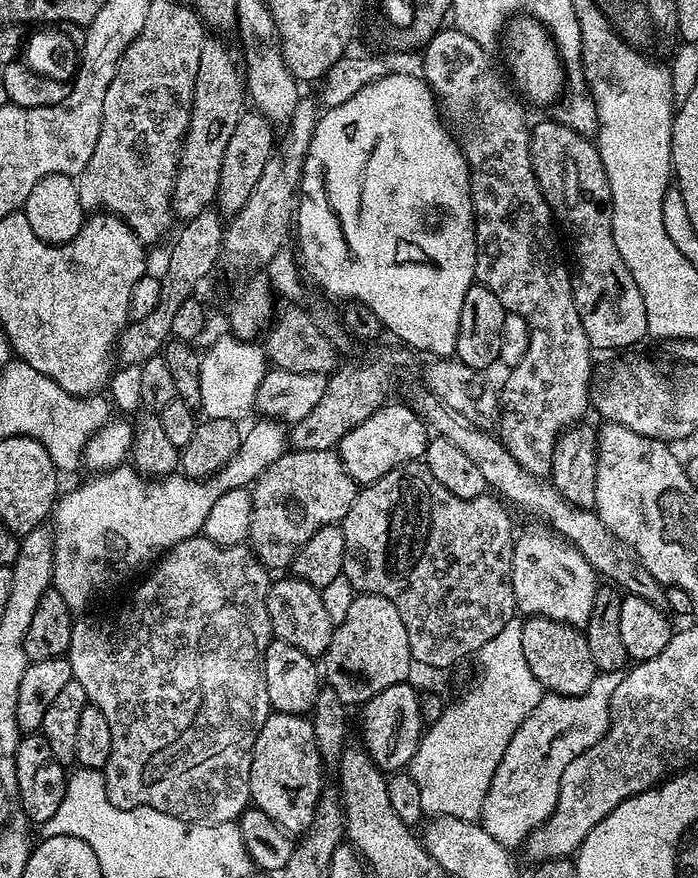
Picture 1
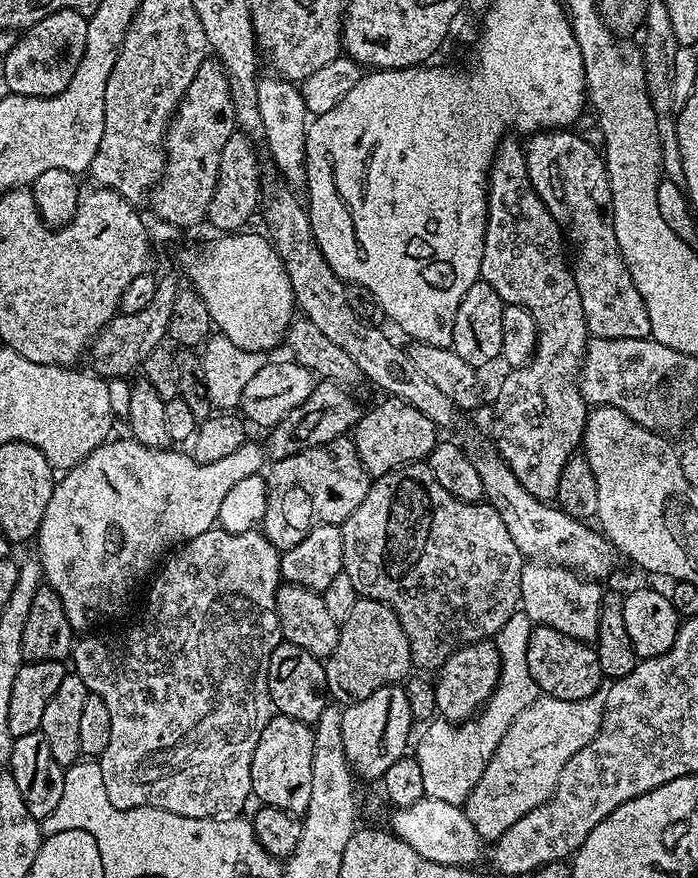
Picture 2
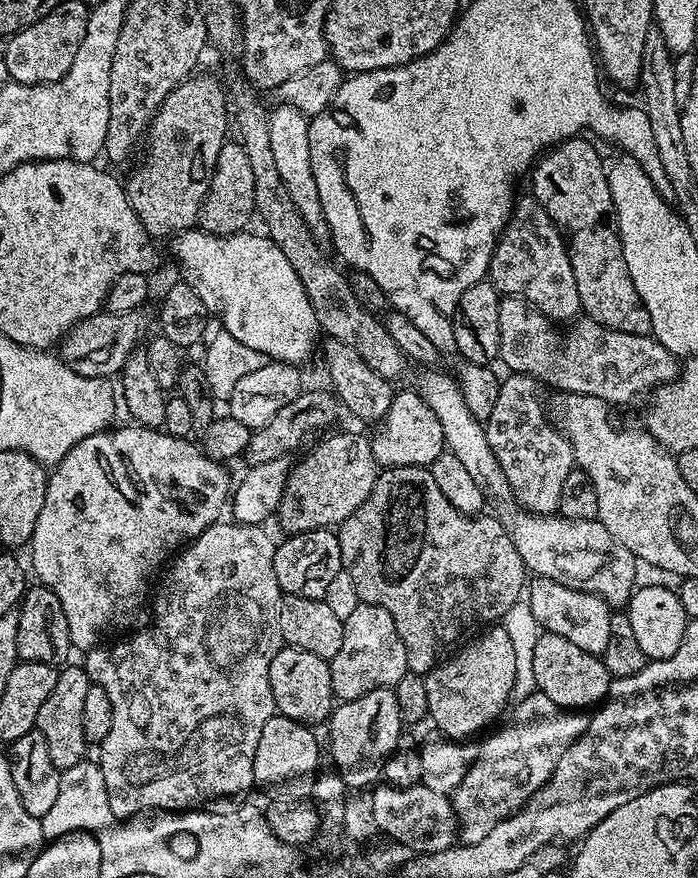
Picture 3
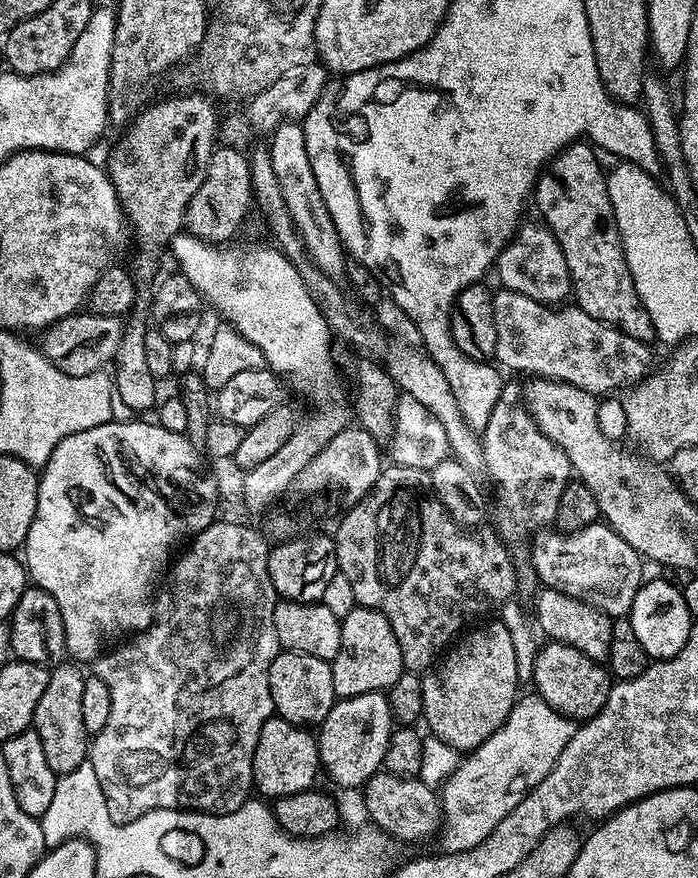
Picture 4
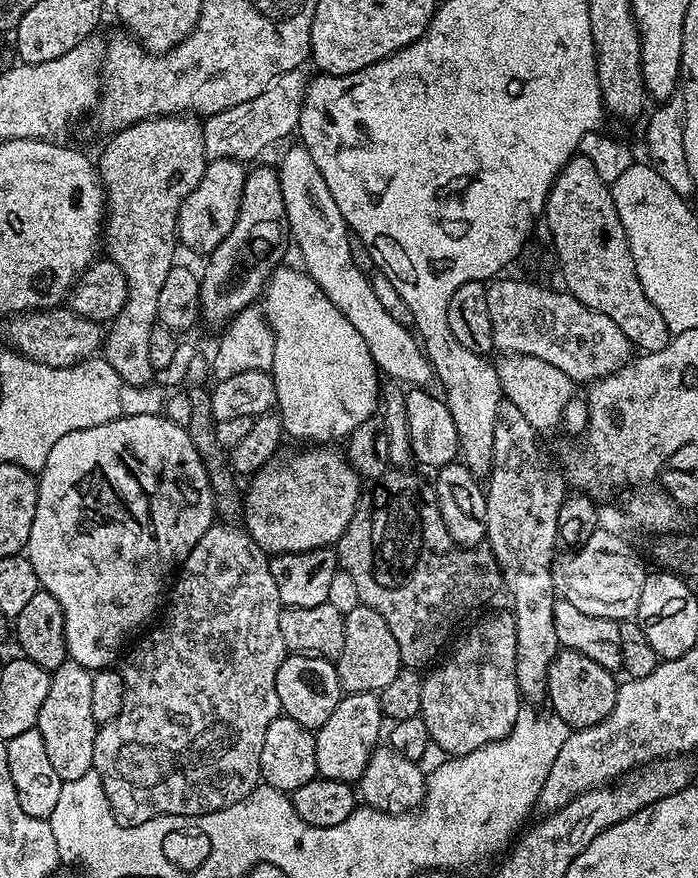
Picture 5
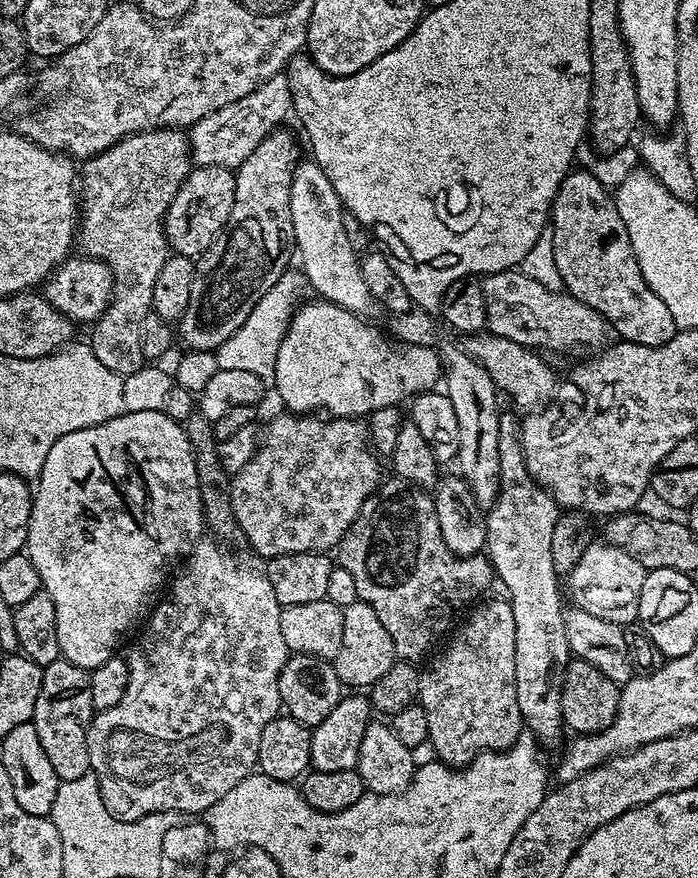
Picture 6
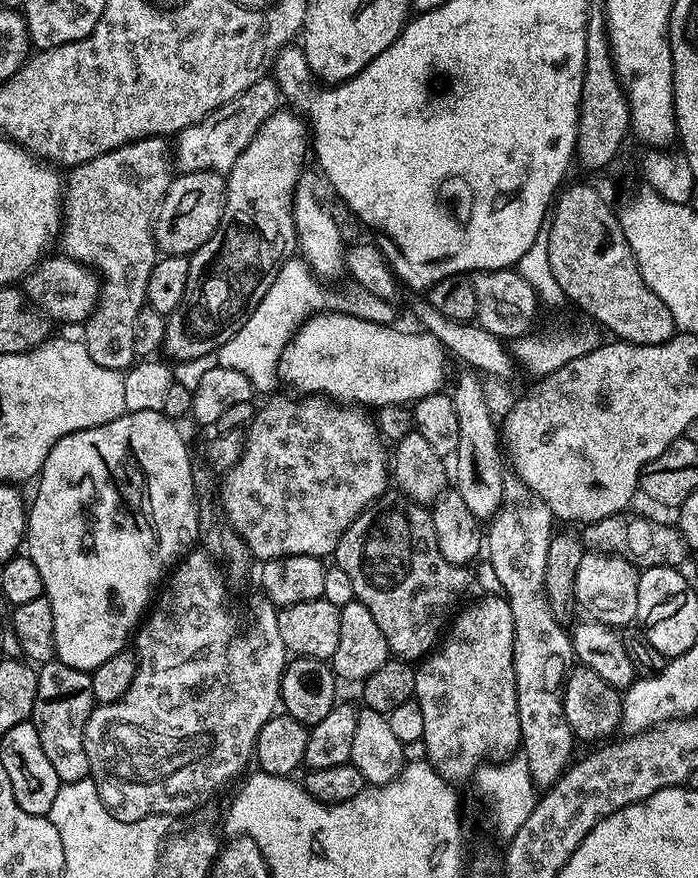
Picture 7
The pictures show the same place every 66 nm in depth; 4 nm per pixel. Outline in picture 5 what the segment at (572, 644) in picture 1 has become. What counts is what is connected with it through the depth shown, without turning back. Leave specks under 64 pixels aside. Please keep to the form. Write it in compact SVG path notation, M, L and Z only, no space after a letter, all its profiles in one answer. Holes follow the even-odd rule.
M565 648L556 653L554 662L550 662L547 703L554 715L568 724L569 729L589 728L602 722L610 710L614 710L618 687L616 679L613 673L598 666L594 658L586 658L586 654Z

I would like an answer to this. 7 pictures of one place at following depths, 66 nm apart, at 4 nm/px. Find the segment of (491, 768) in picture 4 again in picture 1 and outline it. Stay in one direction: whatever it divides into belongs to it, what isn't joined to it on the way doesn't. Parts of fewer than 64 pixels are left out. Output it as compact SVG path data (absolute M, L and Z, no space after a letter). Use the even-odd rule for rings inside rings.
M601 672L582 694L545 694L538 706L534 706L522 726L518 726L514 738L510 738L510 746L506 746L502 762L498 762L494 770L494 778L480 807L478 823L491 838L509 850L516 850L535 828L548 821L558 802L560 779L566 766L604 737L610 702L620 678L620 672Z

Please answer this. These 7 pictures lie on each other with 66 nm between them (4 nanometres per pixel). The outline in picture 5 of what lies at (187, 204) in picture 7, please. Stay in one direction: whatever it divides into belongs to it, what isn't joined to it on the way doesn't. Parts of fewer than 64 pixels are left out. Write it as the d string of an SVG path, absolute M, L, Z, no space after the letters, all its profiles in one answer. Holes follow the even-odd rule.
M230 158L208 161L202 182L190 190L190 194L182 202L178 210L176 235L179 243L184 244L192 252L210 254L234 230L234 222L238 222L238 210L242 206L242 190L246 168L243 163Z

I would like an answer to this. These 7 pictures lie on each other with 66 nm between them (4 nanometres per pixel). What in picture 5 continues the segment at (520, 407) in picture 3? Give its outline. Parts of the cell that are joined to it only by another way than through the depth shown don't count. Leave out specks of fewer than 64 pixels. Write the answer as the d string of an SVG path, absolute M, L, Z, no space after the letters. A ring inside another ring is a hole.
M501 399L498 418L494 422L494 454L492 468L486 477L486 537L500 567L503 587L508 588L512 599L510 613L516 620L517 630L517 688L521 701L532 706L540 706L548 698L548 671L556 653L561 651L558 634L554 634L554 606L558 599L552 584L552 566L558 549L558 512L566 497L564 473L544 457L540 449L536 429L526 422L526 417L514 406L514 402Z

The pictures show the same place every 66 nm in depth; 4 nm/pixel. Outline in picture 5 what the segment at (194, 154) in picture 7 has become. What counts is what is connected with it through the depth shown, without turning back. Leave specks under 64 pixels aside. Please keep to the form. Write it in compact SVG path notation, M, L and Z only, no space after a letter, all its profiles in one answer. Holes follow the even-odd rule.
M297 70L282 74L271 88L258 94L258 98L207 117L203 121L205 155L211 160L230 158L244 164L255 156L262 155L271 144L286 139L291 132L293 135L300 126L304 92L308 89L309 77L302 73L303 71Z

